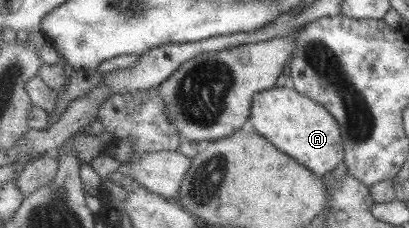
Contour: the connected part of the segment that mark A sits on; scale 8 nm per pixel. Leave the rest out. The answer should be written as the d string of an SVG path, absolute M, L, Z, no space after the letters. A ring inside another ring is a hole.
M291 84L254 94L249 120L258 134L265 136L279 150L307 166L319 177L329 175L341 162L345 162L346 149L340 122L320 102L313 100L309 95L301 94Z

